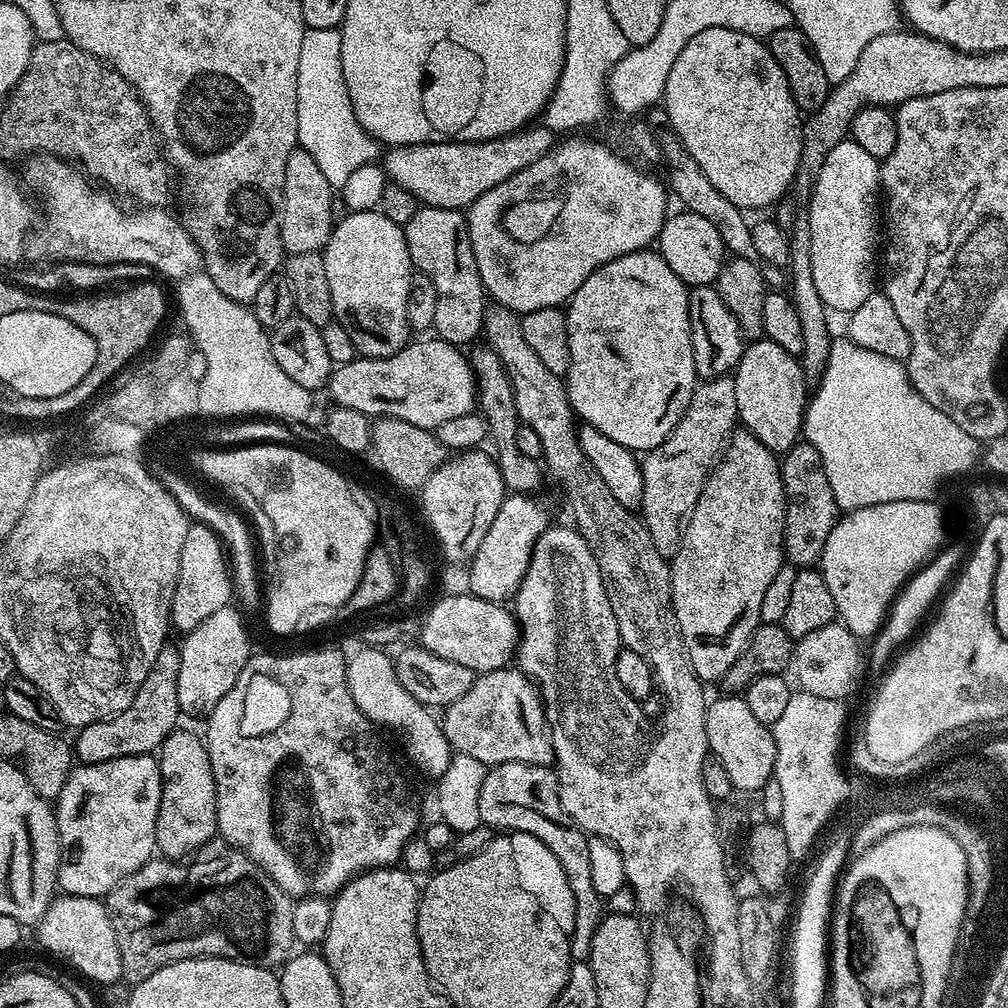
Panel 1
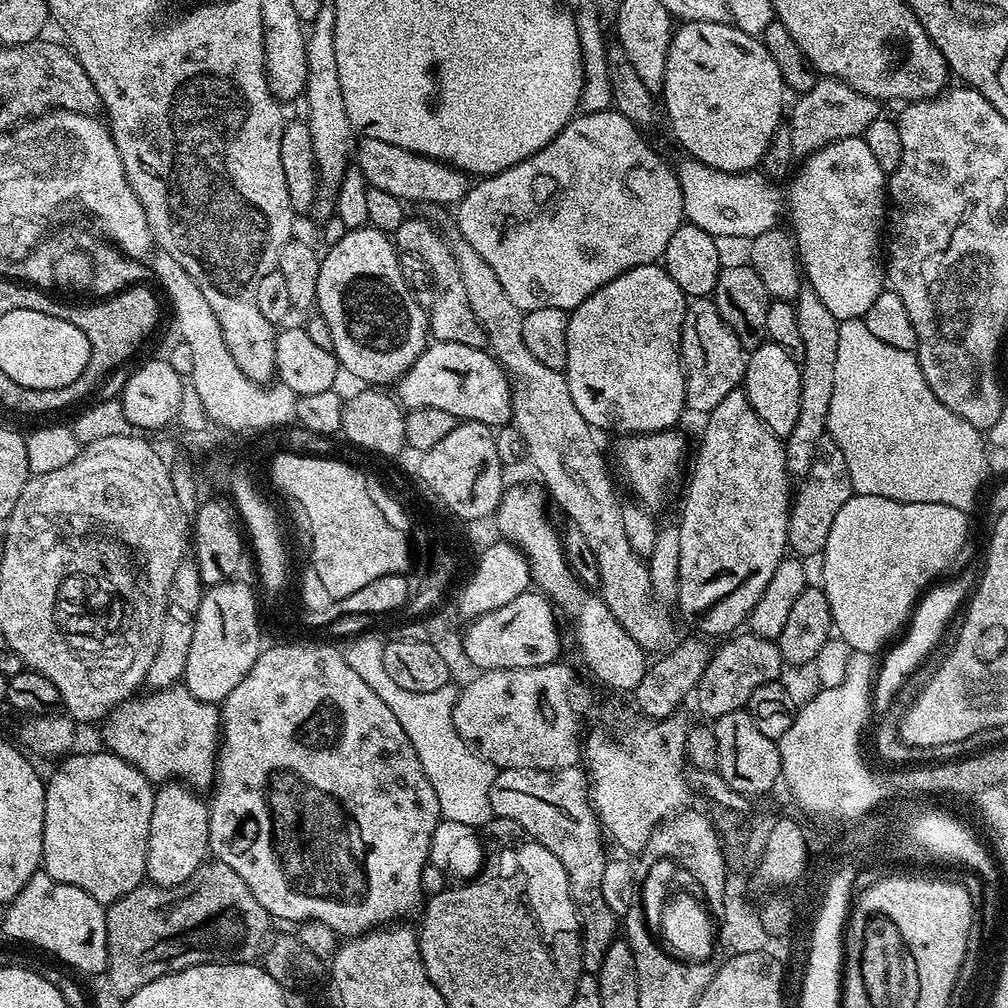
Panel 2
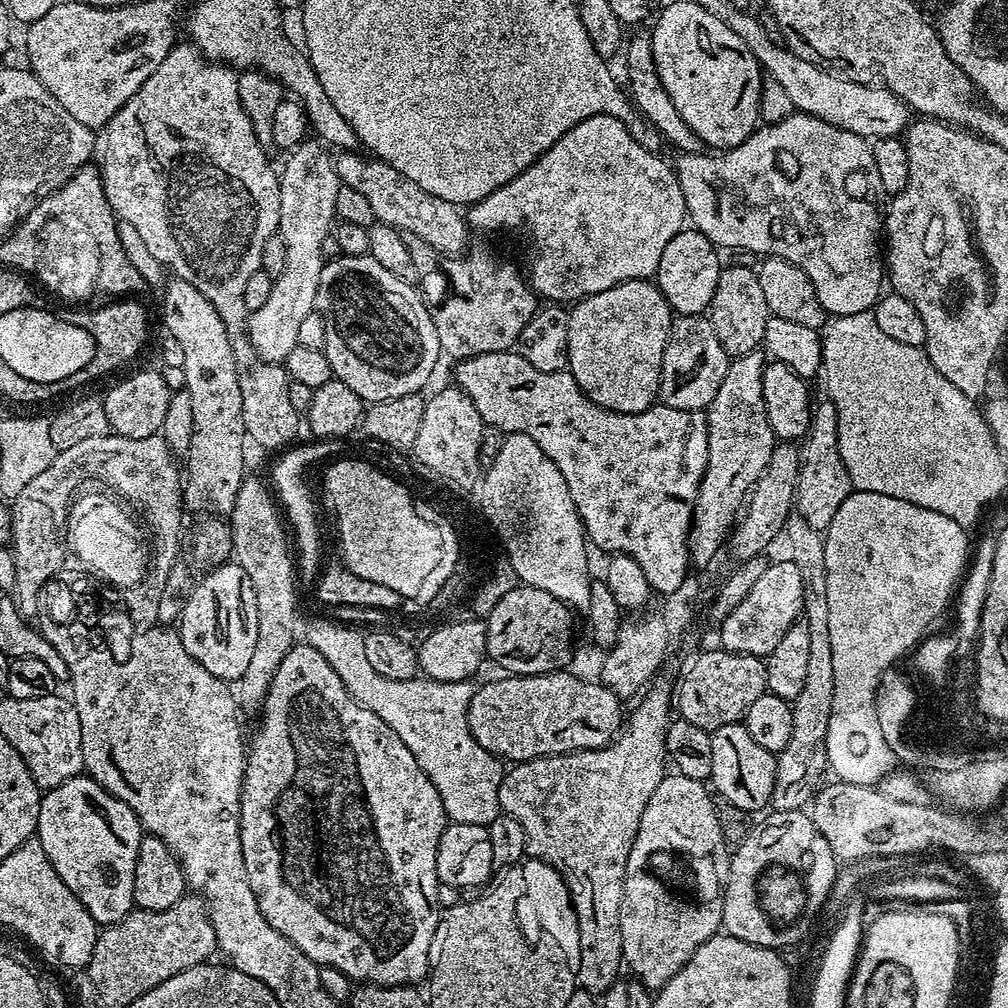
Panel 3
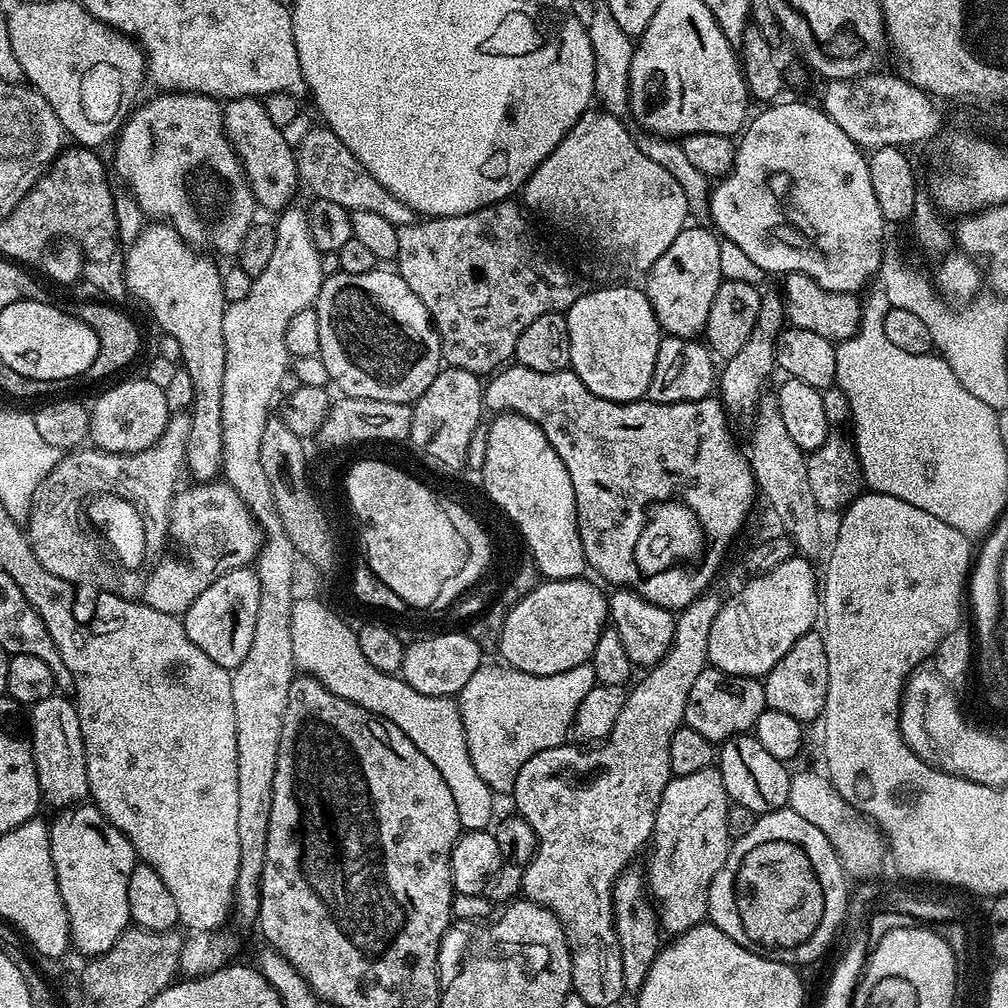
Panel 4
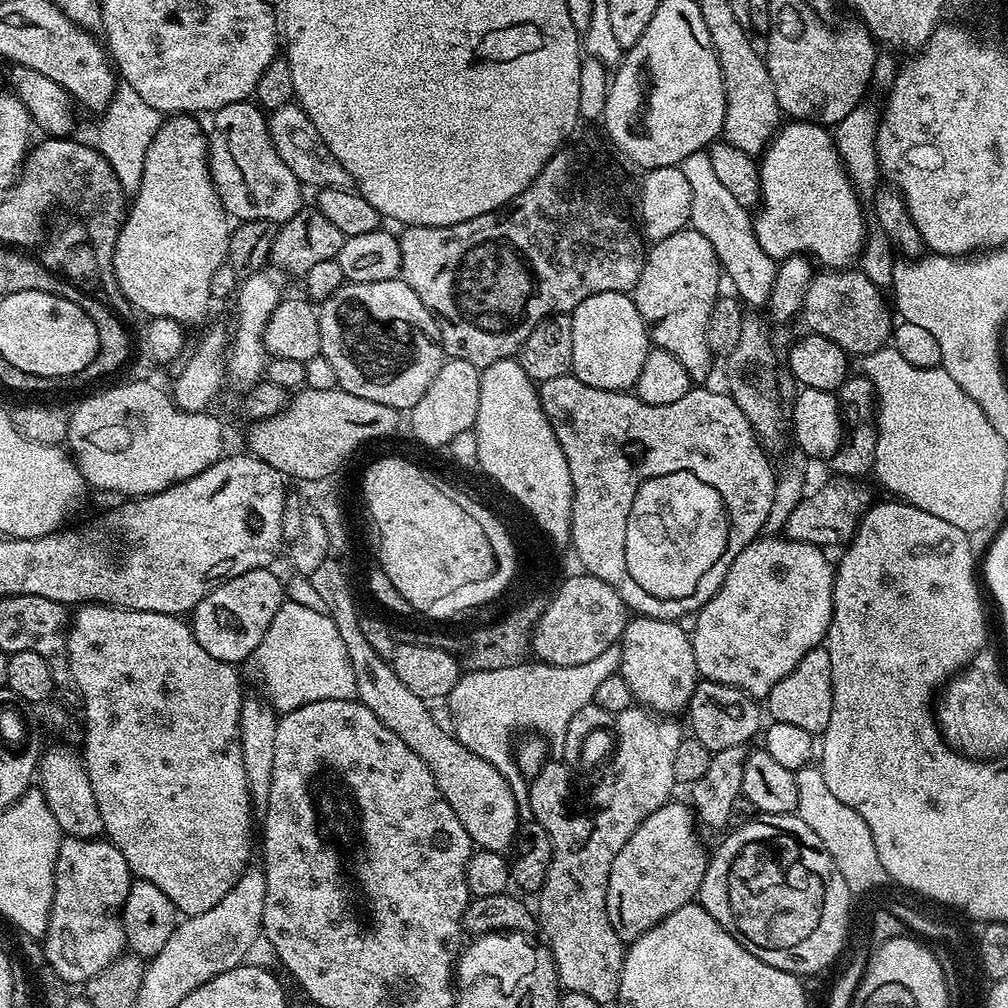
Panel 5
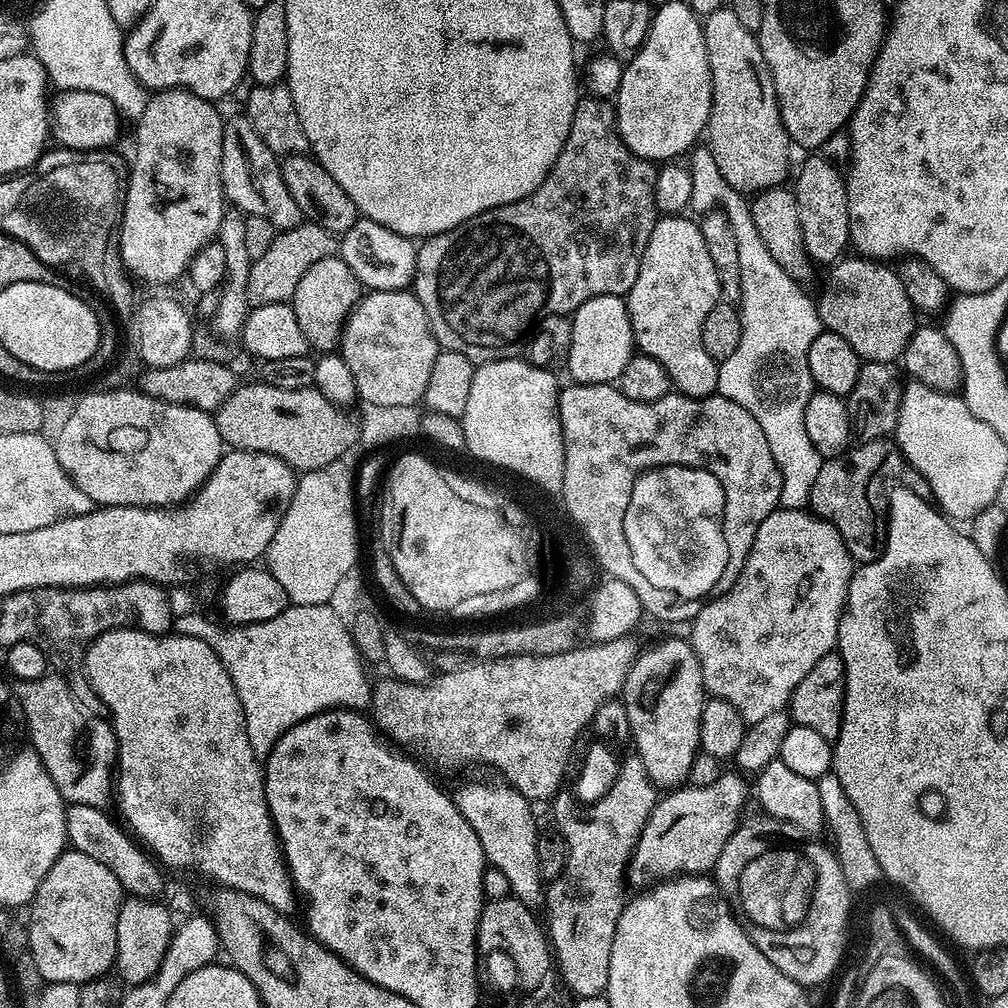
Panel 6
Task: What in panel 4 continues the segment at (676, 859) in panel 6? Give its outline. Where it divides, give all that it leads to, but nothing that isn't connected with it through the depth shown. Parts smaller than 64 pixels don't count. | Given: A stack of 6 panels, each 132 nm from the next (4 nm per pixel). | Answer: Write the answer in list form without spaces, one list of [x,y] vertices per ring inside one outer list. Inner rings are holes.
[[[632,866],[621,872],[612,889],[612,904],[615,906],[615,926],[619,949],[622,951],[622,974],[625,993],[637,995],[645,984],[646,974],[656,960],[660,949],[659,917],[647,891],[645,873]]]

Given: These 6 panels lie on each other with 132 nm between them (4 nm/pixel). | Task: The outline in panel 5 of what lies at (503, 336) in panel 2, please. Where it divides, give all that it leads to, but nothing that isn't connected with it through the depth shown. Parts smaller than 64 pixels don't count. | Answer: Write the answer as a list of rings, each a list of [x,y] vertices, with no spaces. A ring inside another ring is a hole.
[[[293,102],[286,106],[278,106],[267,113],[270,138],[274,142],[274,150],[278,150],[278,158],[290,166],[290,170],[300,179],[301,185],[322,188],[348,188],[352,184],[352,175],[330,154],[326,142],[322,142],[322,134],[314,130],[310,118]]]

